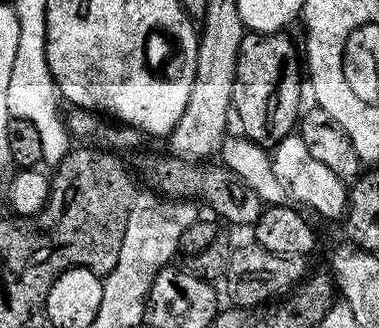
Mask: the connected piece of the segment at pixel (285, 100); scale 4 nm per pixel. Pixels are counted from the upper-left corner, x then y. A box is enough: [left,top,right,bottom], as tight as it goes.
[231,31,303,150]

